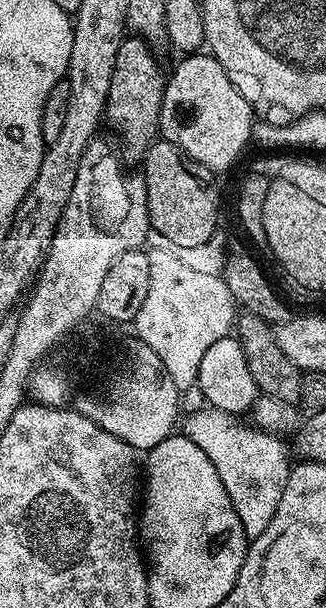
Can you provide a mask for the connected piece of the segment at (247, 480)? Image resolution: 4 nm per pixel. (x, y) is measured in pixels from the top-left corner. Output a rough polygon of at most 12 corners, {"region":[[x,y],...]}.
{"region":[[211,407],[183,436],[214,463],[249,539],[266,531],[290,468],[277,434]]}

